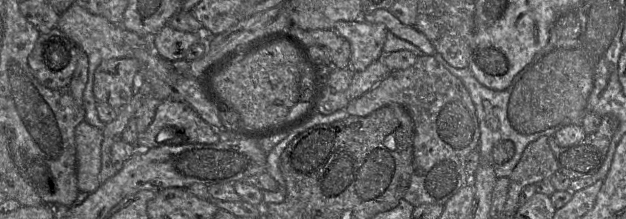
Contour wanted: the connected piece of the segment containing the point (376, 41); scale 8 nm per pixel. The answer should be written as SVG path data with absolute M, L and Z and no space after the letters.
M363 19L339 21L333 28L351 47L350 68L363 71L383 55L388 29L384 24L369 23Z

